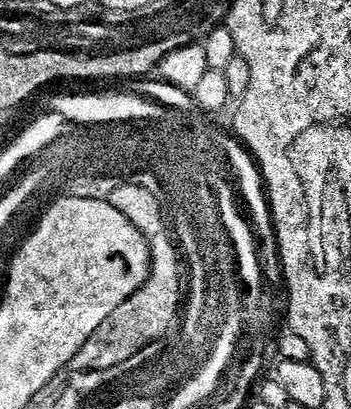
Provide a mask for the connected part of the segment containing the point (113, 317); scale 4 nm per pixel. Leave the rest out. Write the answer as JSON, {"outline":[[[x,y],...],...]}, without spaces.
{"outline":[[[124,187],[113,195],[109,202],[125,215],[140,232],[145,233],[145,239],[149,241],[149,281],[142,286],[123,306],[119,306],[109,315],[107,322],[95,330],[75,354],[71,365],[74,373],[100,372],[101,369],[117,364],[117,361],[125,360],[132,356],[133,352],[141,348],[142,344],[150,347],[159,345],[165,335],[176,329],[179,317],[183,312],[183,279],[176,273],[176,266],[181,262],[173,256],[169,248],[171,238],[167,236],[166,229],[162,227],[160,216],[157,214],[157,206],[154,197],[146,192],[139,192],[137,188]]]}

